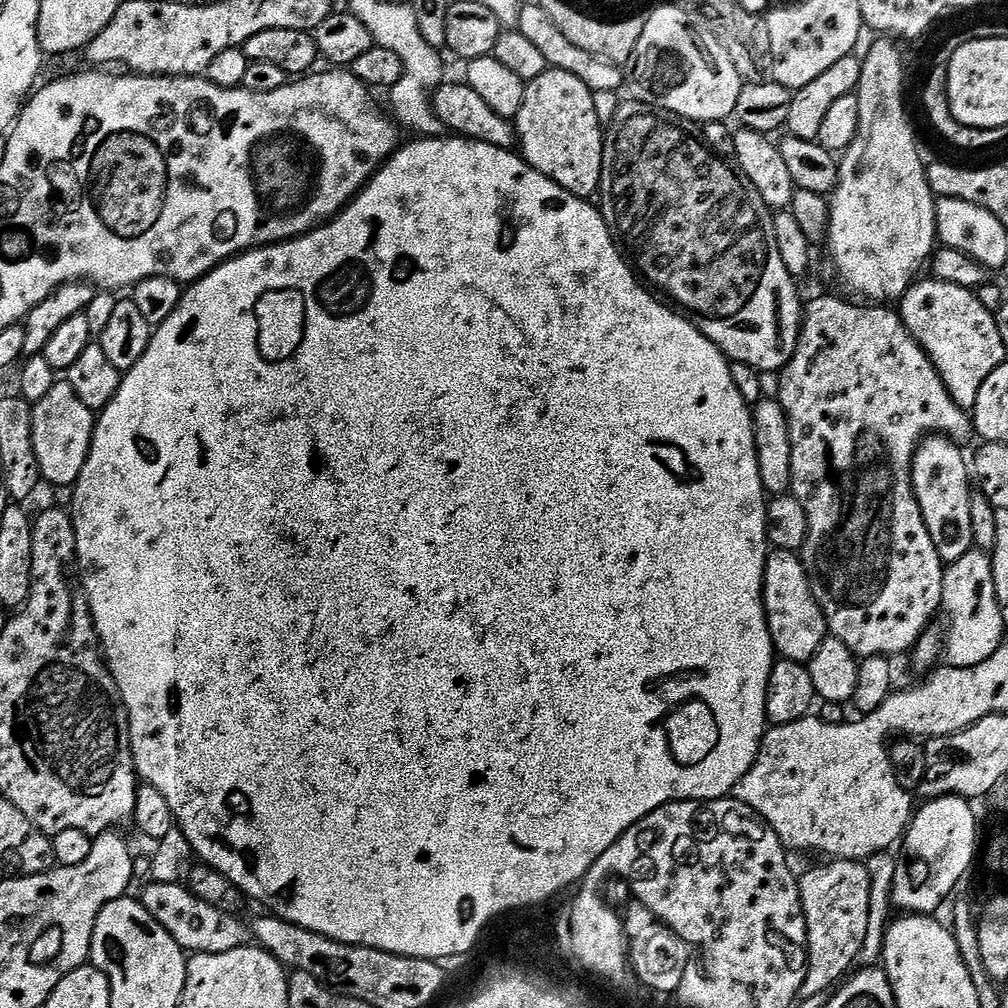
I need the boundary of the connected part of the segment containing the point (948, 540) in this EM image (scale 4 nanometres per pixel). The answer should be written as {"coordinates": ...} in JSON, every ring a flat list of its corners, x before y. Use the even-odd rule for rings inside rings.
{"coordinates":[[932,434,921,440,912,459,912,489,918,498,926,530,940,551,940,559,951,562,962,558,962,554,973,551,974,526,970,523,970,502,973,489,968,489,970,464,960,453,961,445,943,434]]}

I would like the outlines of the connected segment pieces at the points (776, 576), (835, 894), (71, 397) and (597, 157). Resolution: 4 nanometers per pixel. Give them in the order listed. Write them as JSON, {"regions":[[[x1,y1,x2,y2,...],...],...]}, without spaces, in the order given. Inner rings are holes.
{"regions":[[[769,551,764,564,764,609,768,615,773,649,785,660,811,661,829,630,824,611,812,593,804,561,797,553]],[[829,859,820,863,824,864,799,877,800,901,808,927,808,969,800,996,808,1000,831,993,853,971,852,963,859,958,872,924,869,865,859,860]],[[57,379,54,390,50,390,50,394,46,394,46,398,42,398,35,404,32,410,32,433,34,434,34,454,38,458,38,466,40,467,41,477,45,481,48,480,58,487,64,488,75,485,76,479,82,474,82,466,86,466,86,458,92,449,92,434,94,431,94,414,86,406,86,402,82,402,82,398,78,398,78,394,74,394,74,386,70,386,67,379]],[[548,68,538,78,527,81,522,106,514,117,518,148,526,163,581,198,595,197,602,178,605,129,600,128,596,100,582,78]]]}

